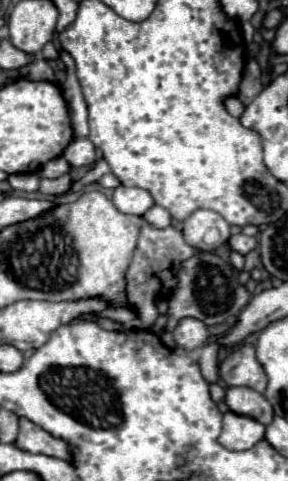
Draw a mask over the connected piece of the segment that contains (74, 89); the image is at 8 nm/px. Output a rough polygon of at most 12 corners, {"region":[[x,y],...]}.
{"region":[[60,52],[67,81],[63,97],[69,107],[75,137],[87,137],[87,105],[71,55]]}

